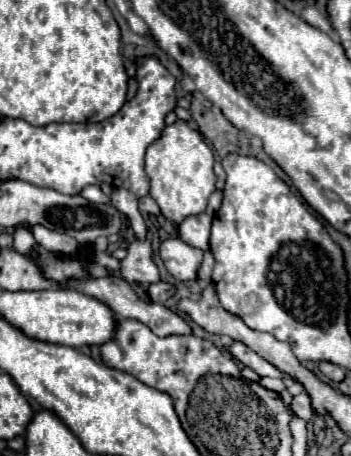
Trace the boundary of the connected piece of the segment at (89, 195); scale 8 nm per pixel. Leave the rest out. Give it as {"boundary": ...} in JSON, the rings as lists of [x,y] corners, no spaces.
{"boundary":[[[87,186],[83,192],[81,192],[83,198],[87,198],[89,202],[97,202],[97,204],[103,204],[107,202],[107,196],[101,192],[99,186]]]}

